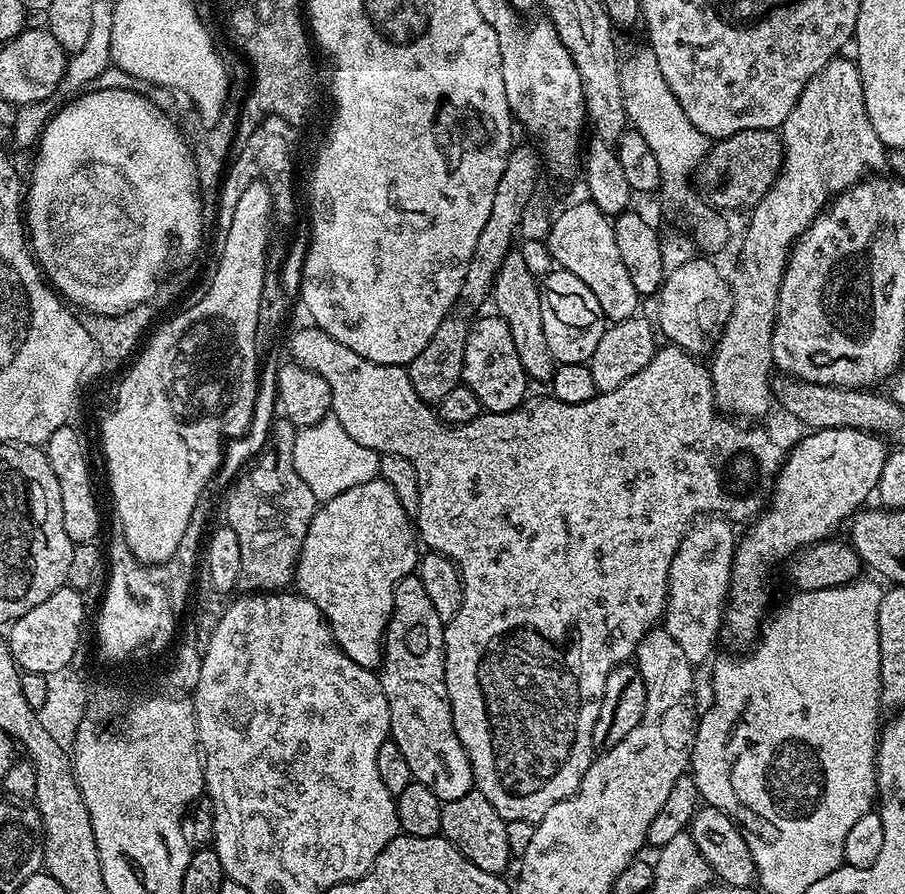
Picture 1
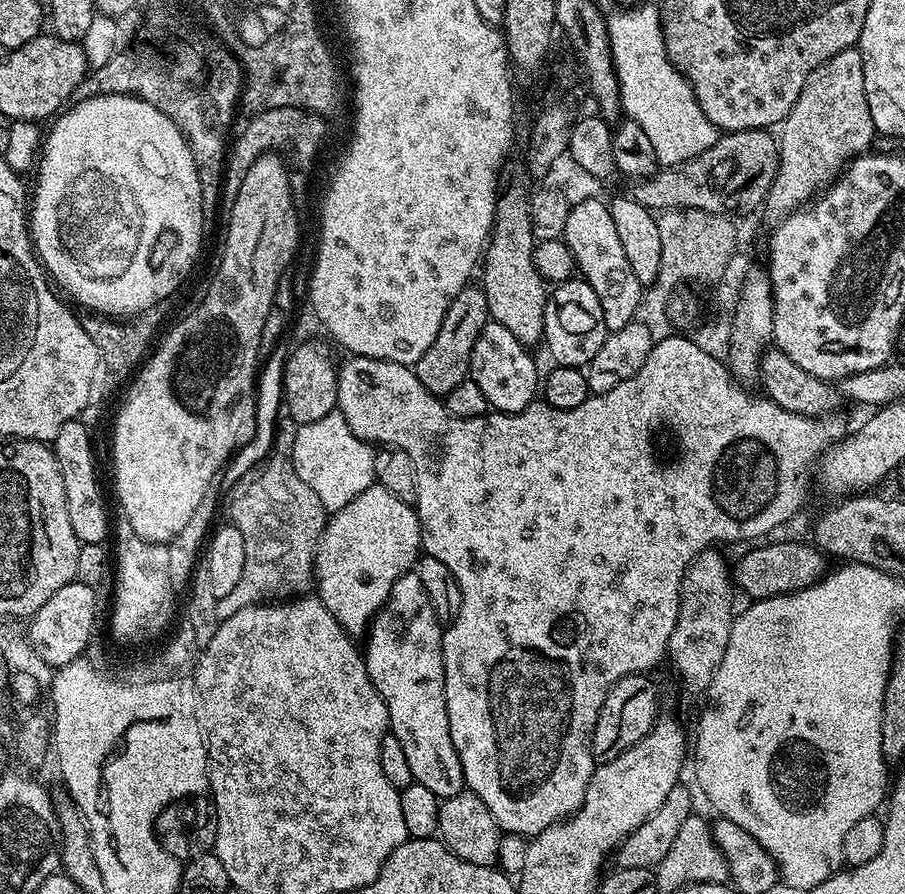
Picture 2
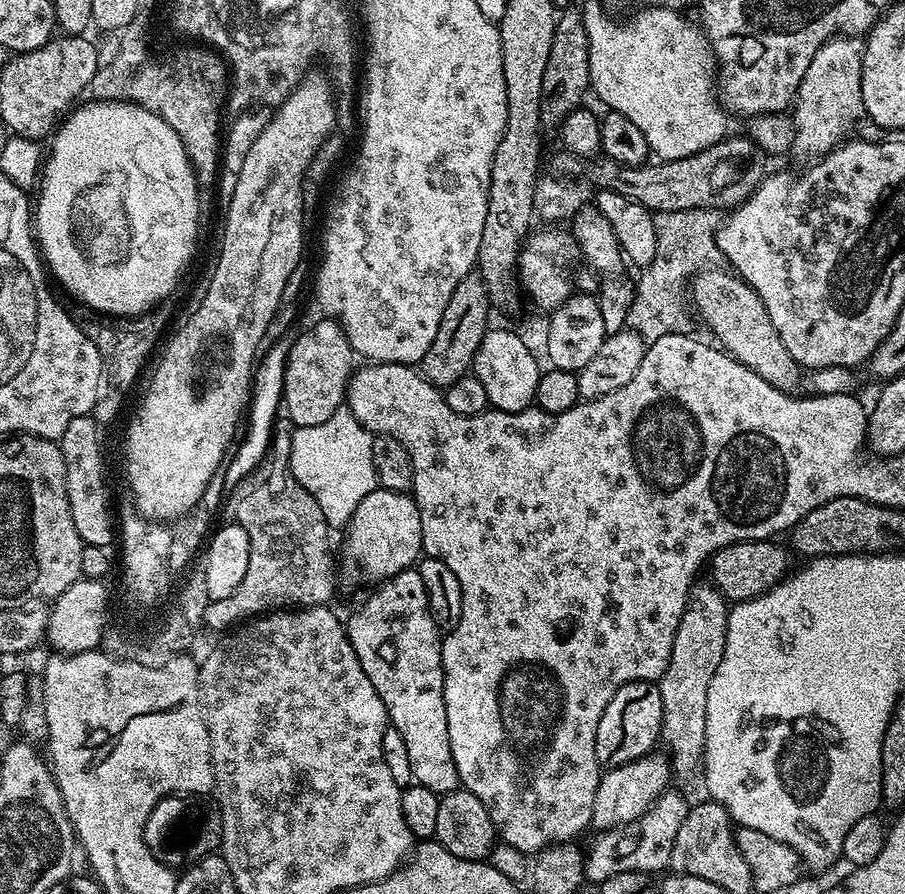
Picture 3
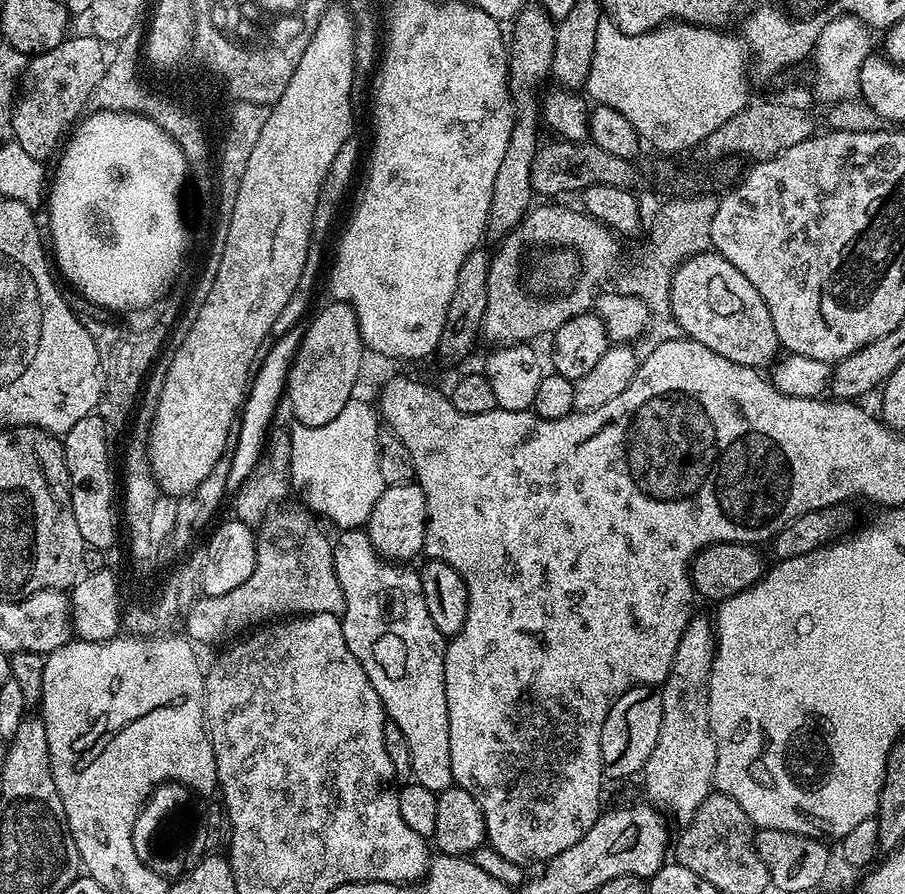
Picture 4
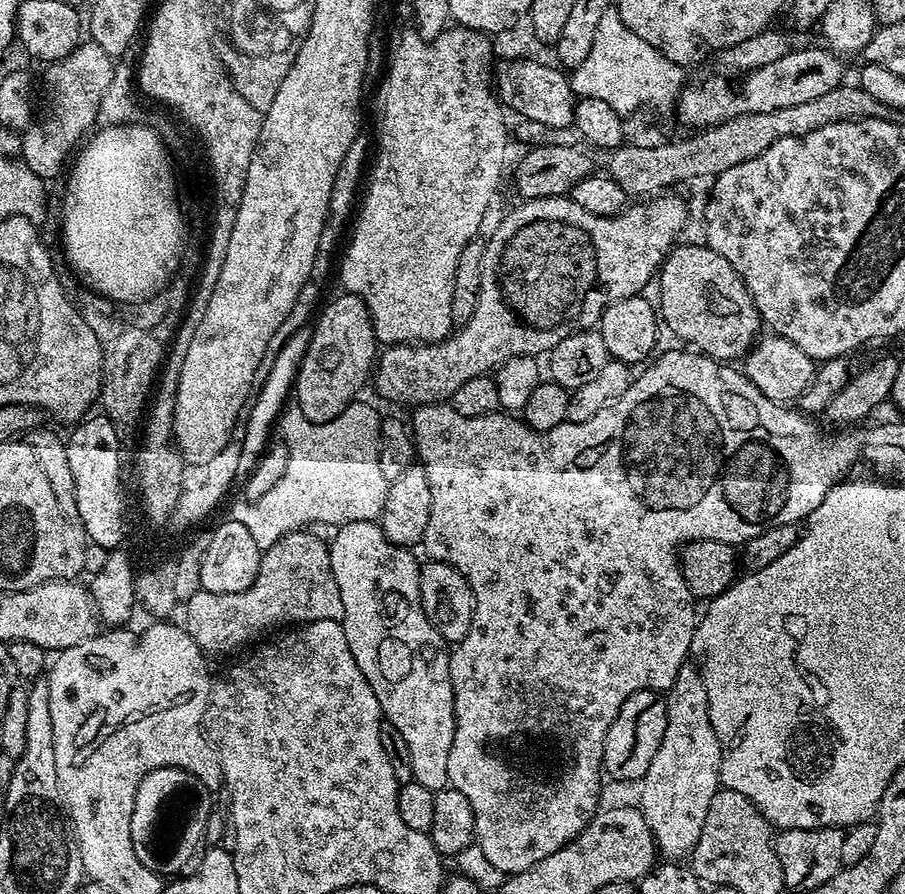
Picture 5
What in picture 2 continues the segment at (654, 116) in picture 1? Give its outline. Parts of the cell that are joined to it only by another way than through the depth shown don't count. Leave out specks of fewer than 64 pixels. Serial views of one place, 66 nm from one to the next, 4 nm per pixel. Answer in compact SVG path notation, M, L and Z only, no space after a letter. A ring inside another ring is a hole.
M644 4L641 8L630 9L629 12L609 15L607 22L612 61L616 67L616 77L620 87L620 107L623 115L638 122L638 126L642 126L643 132L649 136L657 161L664 166L679 165L702 154L704 150L709 150L722 135L721 129L716 128L714 122L706 118L706 114L702 114L687 78L670 62L668 51L664 49L661 9Z

